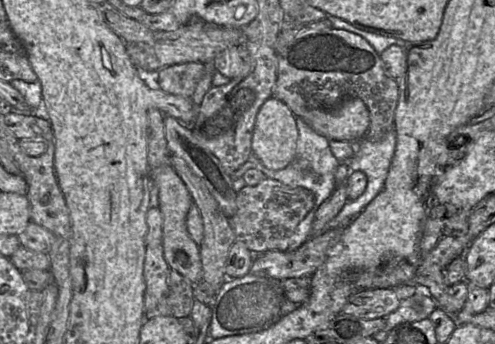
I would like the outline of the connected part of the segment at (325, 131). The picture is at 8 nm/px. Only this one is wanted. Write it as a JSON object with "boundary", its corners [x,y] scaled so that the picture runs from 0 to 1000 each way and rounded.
{"boundary":[[[725,285],[701,288],[671,320],[626,320],[610,349],[665,407],[701,413],[733,404],[747,360],[743,314]]]}

